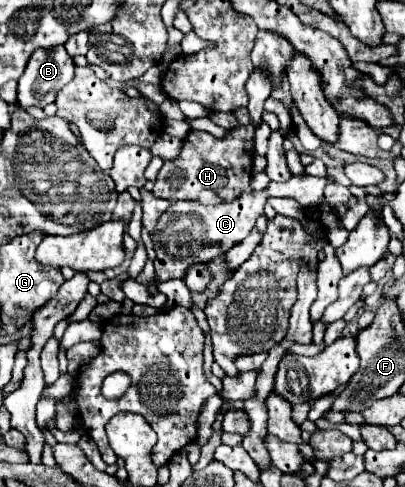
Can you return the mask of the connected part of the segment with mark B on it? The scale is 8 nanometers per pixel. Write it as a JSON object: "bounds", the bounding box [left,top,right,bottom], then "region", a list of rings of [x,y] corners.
{"bounds":[18,46,74,108],"region":[[[56,46],[56,48],[52,48],[52,50],[38,48],[38,50],[30,56],[22,78],[18,80],[18,104],[20,104],[20,108],[28,108],[28,106],[44,108],[46,104],[54,102],[56,94],[58,94],[72,78],[74,78],[74,60],[72,60],[72,56],[68,56],[68,52],[66,52],[64,46]]]}

